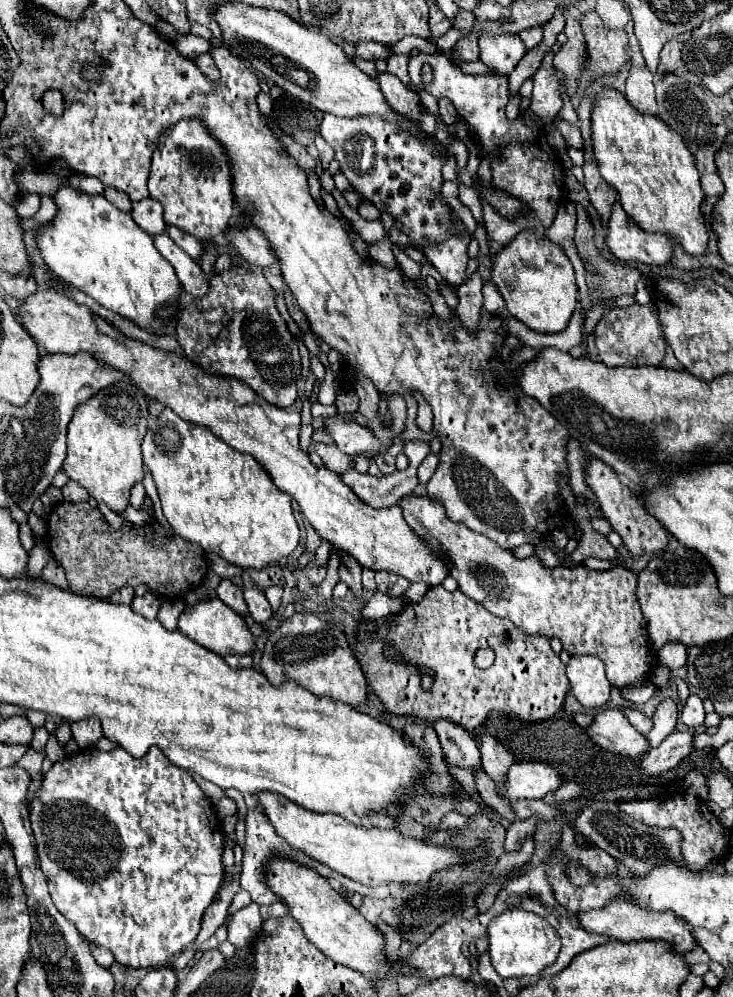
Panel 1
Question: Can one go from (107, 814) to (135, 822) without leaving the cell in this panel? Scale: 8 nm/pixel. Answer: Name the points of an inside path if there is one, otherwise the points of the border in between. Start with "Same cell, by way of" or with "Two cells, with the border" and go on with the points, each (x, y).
Same cell, by way of (121, 819)

